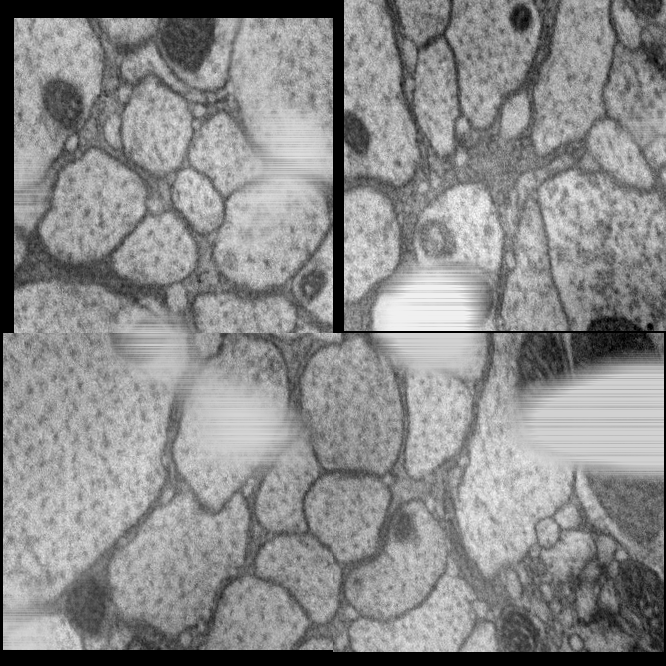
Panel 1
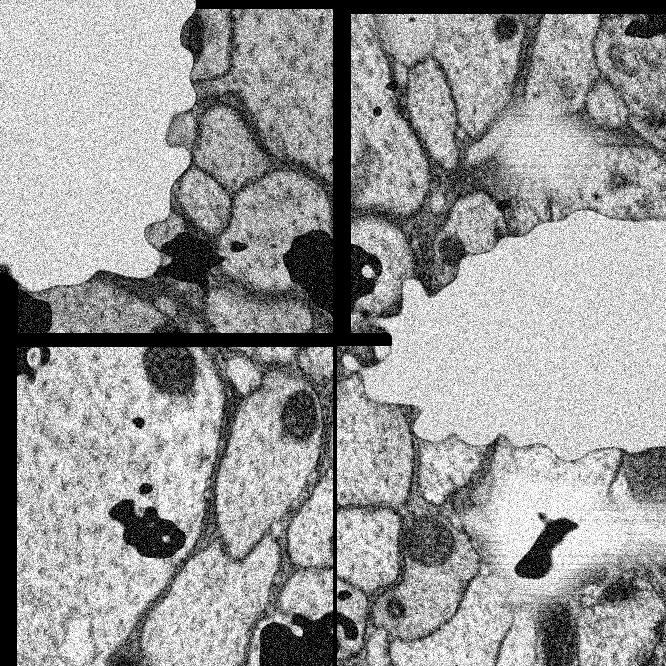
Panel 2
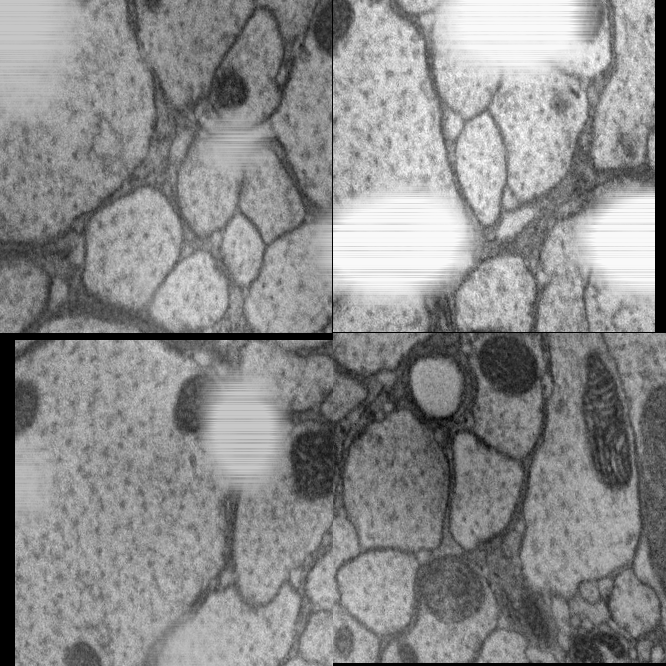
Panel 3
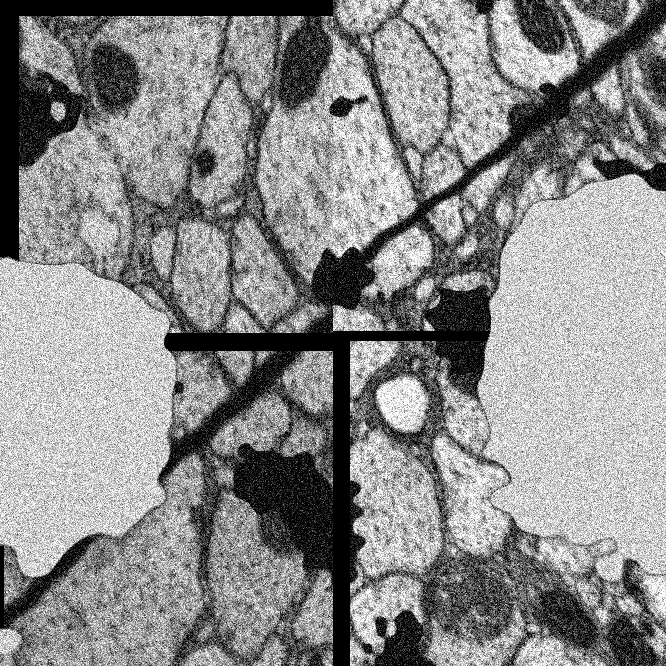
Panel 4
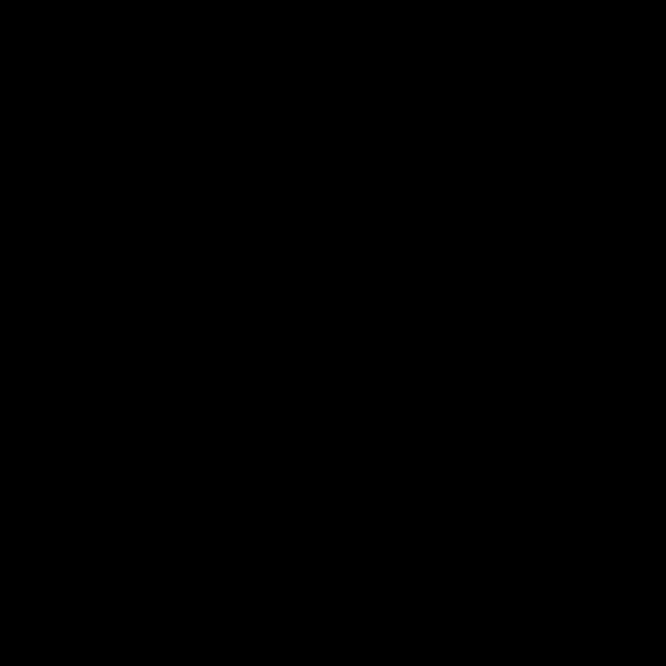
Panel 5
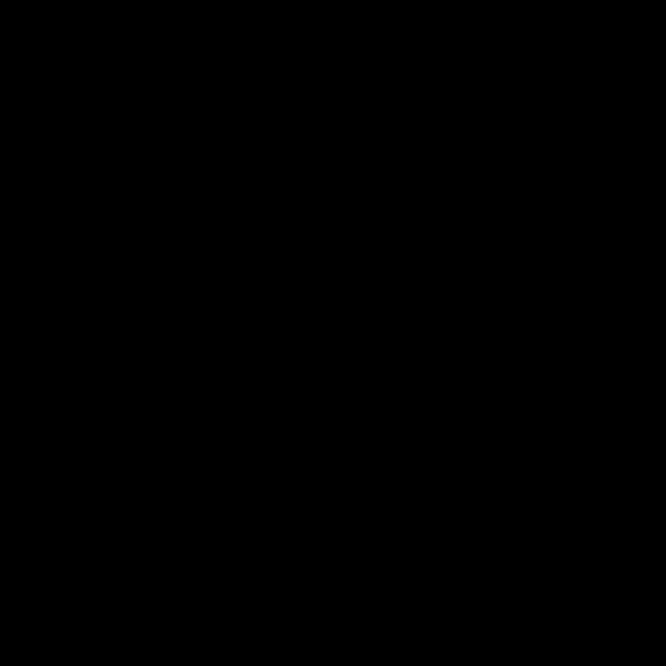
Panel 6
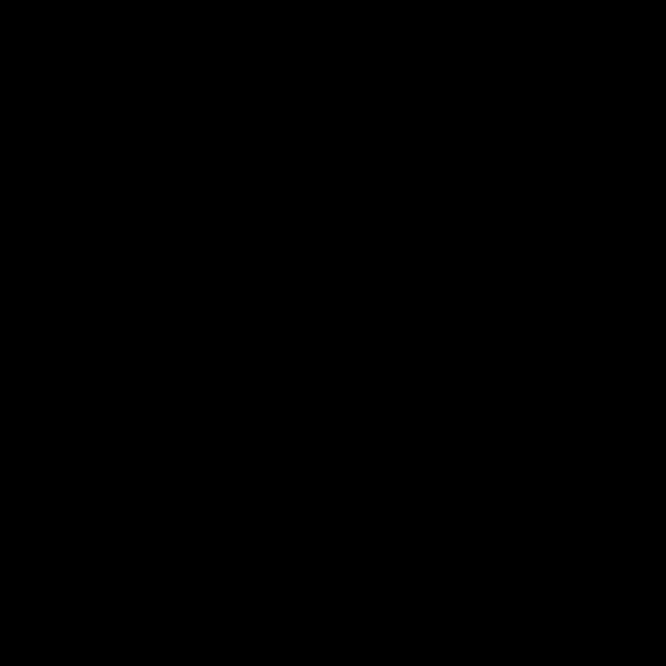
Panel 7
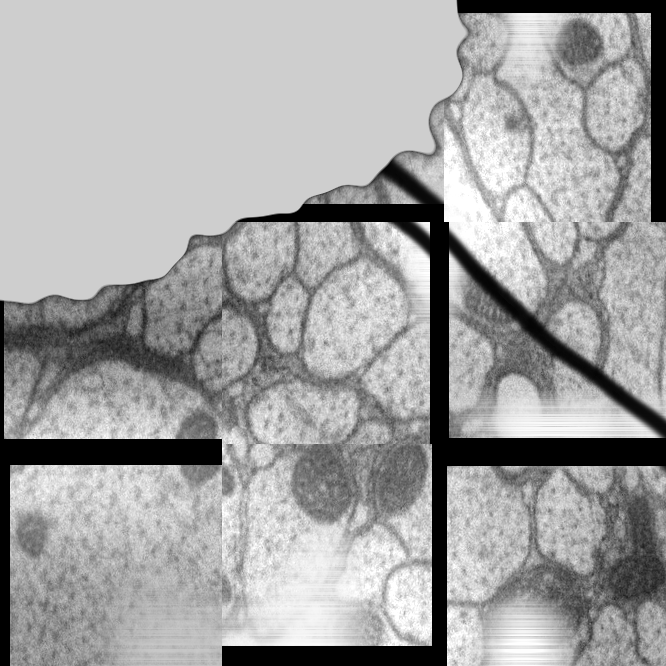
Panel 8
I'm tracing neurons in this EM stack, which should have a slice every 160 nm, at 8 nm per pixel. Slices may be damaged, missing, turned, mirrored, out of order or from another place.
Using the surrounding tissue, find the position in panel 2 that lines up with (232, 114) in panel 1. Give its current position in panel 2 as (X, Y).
(237, 95)

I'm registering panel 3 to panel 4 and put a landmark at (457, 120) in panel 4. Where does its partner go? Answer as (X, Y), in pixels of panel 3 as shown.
(500, 108)

